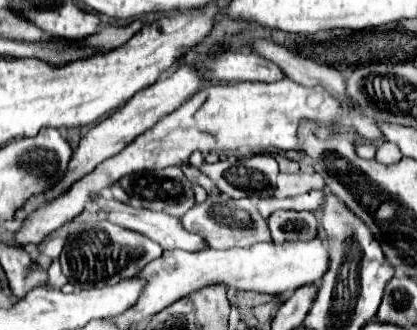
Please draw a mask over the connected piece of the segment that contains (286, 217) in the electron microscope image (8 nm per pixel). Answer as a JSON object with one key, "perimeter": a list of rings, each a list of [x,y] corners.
{"perimeter":[[[274,212],[268,218],[268,226],[274,242],[312,240],[318,234],[318,220],[312,212]]]}

